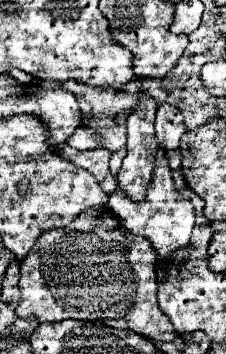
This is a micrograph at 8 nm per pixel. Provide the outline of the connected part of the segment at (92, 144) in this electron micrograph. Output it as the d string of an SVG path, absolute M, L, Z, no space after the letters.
M81 126L77 132L73 132L73 136L69 136L67 144L77 150L97 150L101 148L101 136L97 136L91 128Z

